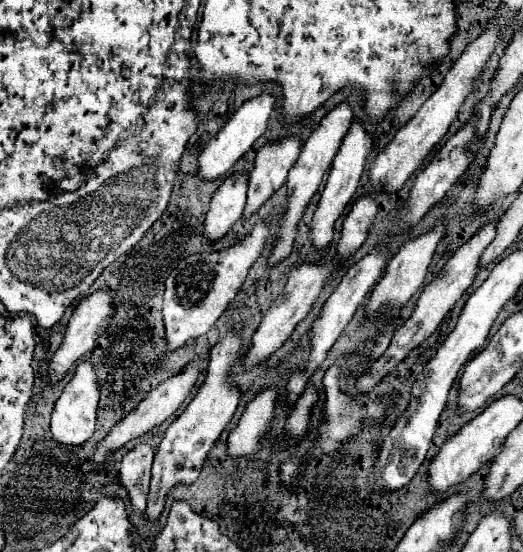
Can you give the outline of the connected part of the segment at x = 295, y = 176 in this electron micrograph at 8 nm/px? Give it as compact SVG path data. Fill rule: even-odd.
M340 104L336 106L332 112L326 114L326 118L322 118L320 126L312 132L312 136L308 138L308 142L304 144L302 152L300 152L300 158L296 160L296 164L290 168L290 174L288 174L288 180L286 180L286 188L288 188L288 208L286 208L286 216L284 220L280 222L280 230L276 234L276 240L274 240L274 246L272 246L272 256L268 260L268 268L274 268L276 264L280 264L284 258L290 256L292 252L292 246L294 246L294 240L296 240L296 228L298 228L298 222L308 206L308 202L312 200L312 196L316 194L320 182L322 182L322 176L324 172L330 168L348 128L352 124L352 110L348 104Z

